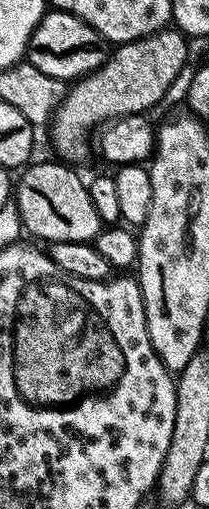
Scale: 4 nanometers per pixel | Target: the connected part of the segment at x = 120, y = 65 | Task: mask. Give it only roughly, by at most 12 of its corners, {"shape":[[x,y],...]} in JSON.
{"shape":[[166,28],[114,49],[68,89],[49,132],[78,164],[87,138],[150,113],[189,60]]}

